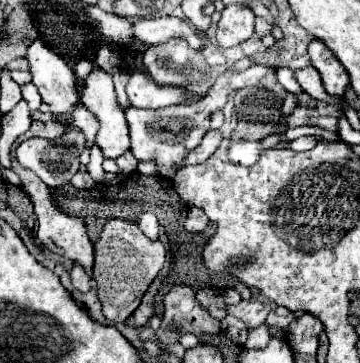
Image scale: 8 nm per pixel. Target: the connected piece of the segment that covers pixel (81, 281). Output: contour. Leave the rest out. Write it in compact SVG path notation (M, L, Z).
M74 264L74 268L70 270L70 276L72 276L72 284L74 284L74 288L80 290L80 292L88 292L88 290L94 286L90 274L88 274L80 264Z

